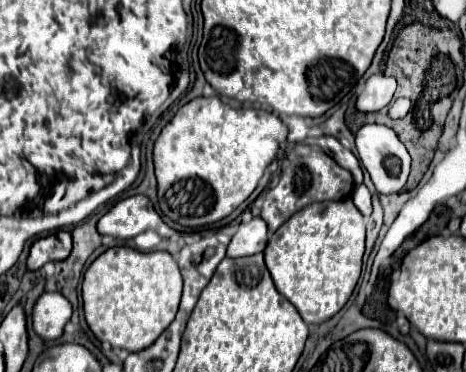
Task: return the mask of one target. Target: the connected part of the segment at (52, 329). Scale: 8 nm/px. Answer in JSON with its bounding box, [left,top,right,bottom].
[33,292,71,340]

